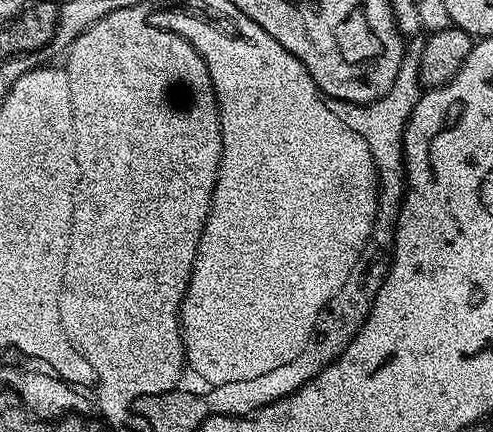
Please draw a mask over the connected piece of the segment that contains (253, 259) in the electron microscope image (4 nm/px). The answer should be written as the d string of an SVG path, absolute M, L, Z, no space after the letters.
M191 18L187 22L185 37L189 44L205 60L205 68L209 68L209 76L215 85L215 98L219 102L219 123L221 124L221 160L219 175L215 181L215 191L211 197L211 211L203 225L199 237L195 259L191 268L191 279L187 282L187 291L183 303L179 306L179 328L183 336L183 357L189 370L199 378L215 378L219 374L219 358L221 362L231 364L231 354L237 354L237 348L259 348L273 350L273 370L265 376L257 376L253 380L237 380L239 390L240 415L250 414L260 406L268 406L278 398L294 394L309 379L315 378L337 356L343 354L346 346L355 339L355 334L363 327L367 313L371 311L373 300L379 291L379 285L387 275L387 267L395 240L395 217L399 215L399 207L403 201L405 189L405 171L403 169L403 133L407 127L409 116L420 100L419 69L421 68L422 41L406 47L403 63L397 72L397 80L390 92L375 102L360 104L357 102L340 102L325 97L319 91L318 84L309 76L307 69L292 56L273 36L260 34L258 42L250 42L248 51L255 54L251 62L251 70L255 74L219 74L219 30L214 21L203 18Z

